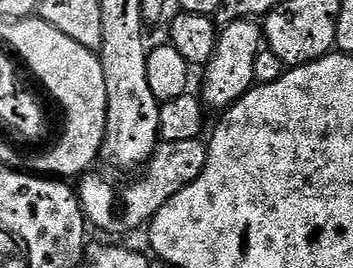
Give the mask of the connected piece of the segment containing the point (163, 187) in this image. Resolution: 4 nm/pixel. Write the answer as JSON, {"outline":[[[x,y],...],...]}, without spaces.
{"outline":[[[203,138],[194,141],[161,142],[152,158],[144,164],[140,175],[128,187],[128,203],[136,210],[136,215],[128,215],[126,208],[120,204],[120,195],[116,187],[108,179],[100,175],[88,173],[79,180],[78,194],[80,208],[84,210],[85,220],[112,235],[124,235],[127,231],[136,231],[140,226],[145,226],[146,221],[151,221],[154,216],[182,189],[186,189],[200,176],[202,169],[206,169],[208,160],[208,145]]]}

